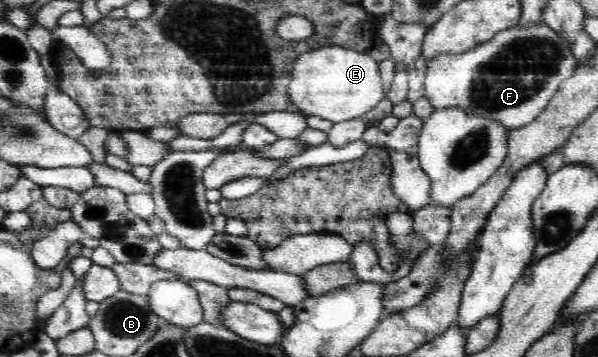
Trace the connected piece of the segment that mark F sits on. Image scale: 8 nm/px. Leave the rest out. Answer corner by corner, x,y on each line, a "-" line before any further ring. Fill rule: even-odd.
515,25
468,51
439,53
427,62
424,97
432,103
433,110
461,108
516,129
533,122
547,108
560,84
577,66
567,37
561,37
549,25

